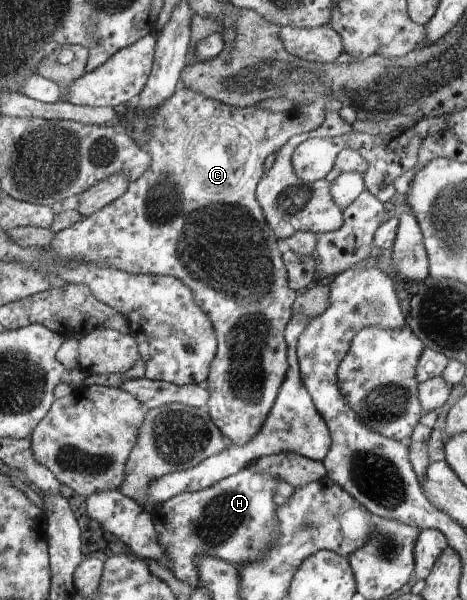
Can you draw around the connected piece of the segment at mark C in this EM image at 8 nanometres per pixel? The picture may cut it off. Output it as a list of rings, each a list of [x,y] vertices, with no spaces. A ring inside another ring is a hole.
[[[181,80],[181,84],[179,84],[175,94],[167,99],[150,118],[151,138],[148,140],[149,143],[146,144],[145,149],[150,152],[154,162],[147,169],[147,172],[139,173],[135,179],[131,180],[128,191],[115,202],[90,217],[84,217],[83,220],[76,222],[73,226],[56,233],[50,246],[45,247],[55,251],[63,259],[70,259],[73,263],[85,262],[90,265],[109,265],[134,275],[139,273],[171,275],[181,279],[191,288],[194,292],[196,303],[207,313],[207,316],[210,316],[218,336],[218,354],[212,364],[210,377],[206,383],[212,394],[207,409],[215,424],[222,429],[228,442],[241,446],[253,440],[254,436],[262,431],[263,425],[270,415],[275,401],[278,399],[279,391],[282,390],[284,385],[287,368],[289,368],[289,362],[287,362],[287,325],[294,315],[294,304],[298,299],[297,292],[290,287],[286,262],[281,252],[279,252],[279,242],[277,242],[279,237],[267,222],[262,204],[258,201],[258,184],[262,176],[266,174],[265,162],[271,154],[278,153],[294,136],[317,130],[325,122],[325,104],[331,99],[333,98],[319,98],[319,102],[315,102],[315,104],[273,114],[273,112],[260,110],[257,105],[236,107],[217,99],[211,99],[202,92],[197,92],[185,86],[185,82]]]

